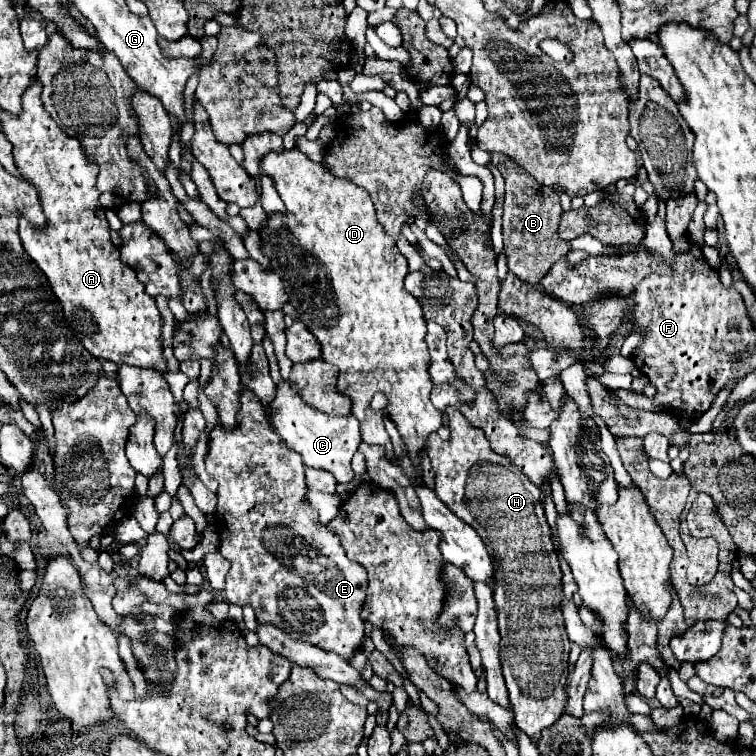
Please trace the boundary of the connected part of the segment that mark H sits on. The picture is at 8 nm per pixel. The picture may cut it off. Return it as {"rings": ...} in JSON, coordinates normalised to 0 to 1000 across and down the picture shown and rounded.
{"rings":[[[626,562],[597,570],[597,581],[594,582],[583,581],[578,573],[567,575],[565,582],[565,602],[567,602],[570,615],[573,615],[573,623],[575,623],[575,652],[578,652],[578,657],[604,684],[610,684],[623,697],[628,697],[628,702],[634,705],[634,710],[642,713],[642,721],[644,721],[647,731],[652,731],[652,739],[657,742],[657,758],[655,758],[655,803],[657,803],[660,837],[663,837],[663,880],[665,880],[665,896],[668,896],[668,903],[671,903],[671,911],[673,911],[676,938],[681,943],[684,962],[689,967],[694,967],[702,975],[702,980],[710,980],[710,975],[716,972],[716,964],[731,959],[731,954],[737,954],[737,948],[745,946],[745,938],[747,938],[747,911],[742,911],[742,906],[747,906],[750,882],[753,882],[750,872],[753,872],[753,856],[755,856],[753,845],[747,843],[747,829],[742,827],[742,808],[737,806],[737,800],[742,795],[742,784],[745,784],[745,776],[742,776],[742,753],[739,753],[739,739],[737,739],[737,731],[734,731],[734,724],[731,724],[731,716],[729,716],[729,702],[726,702],[726,694],[721,689],[721,676],[718,676],[718,668],[716,668],[716,649],[687,620],[679,620],[679,615],[673,615],[673,607],[671,604],[663,604],[663,602],[652,599],[649,589],[642,583],[636,567],[631,567]]]}

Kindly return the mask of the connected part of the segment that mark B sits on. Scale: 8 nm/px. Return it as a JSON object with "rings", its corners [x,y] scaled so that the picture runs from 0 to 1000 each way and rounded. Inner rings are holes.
{"rings":[[[657,202],[649,205],[652,218],[668,237],[668,266],[665,266],[665,321],[668,321],[668,340],[671,353],[679,364],[700,377],[713,377],[713,372],[726,361],[734,345],[747,340],[755,327],[750,319],[739,313],[738,300],[742,290],[742,266],[729,250],[716,250],[694,224],[671,213],[668,205]],[[725,255],[726,261],[720,259]]]}

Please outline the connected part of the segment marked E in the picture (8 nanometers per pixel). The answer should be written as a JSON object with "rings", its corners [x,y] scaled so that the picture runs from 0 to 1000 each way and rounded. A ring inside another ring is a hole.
{"rings":[[[332,515],[319,517],[319,562],[308,573],[287,565],[279,570],[276,599],[271,607],[274,626],[287,634],[287,702],[292,708],[290,731],[306,742],[298,787],[303,798],[332,800],[343,824],[366,827],[385,843],[409,848],[425,858],[462,869],[475,861],[483,840],[478,800],[483,798],[485,758],[470,742],[456,737],[451,718],[430,694],[422,692],[419,676],[403,660],[403,615],[398,602],[372,583],[351,552],[351,541]]]}

